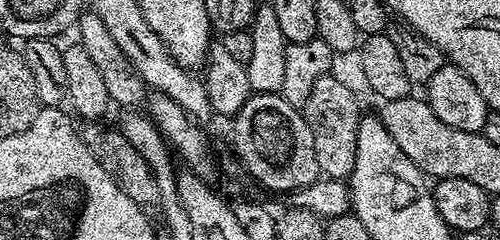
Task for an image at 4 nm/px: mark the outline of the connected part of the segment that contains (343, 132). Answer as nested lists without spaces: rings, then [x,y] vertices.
[[[330,73],[315,81],[315,89],[311,89],[303,114],[307,129],[311,129],[311,141],[315,141],[315,161],[319,161],[321,175],[345,181],[355,169],[355,141],[359,137],[363,108],[357,104],[352,89],[335,76]]]

